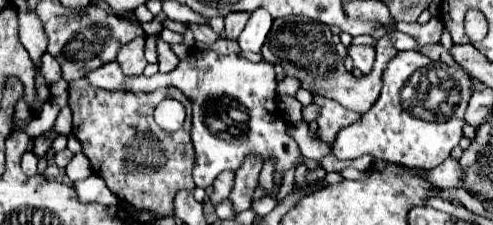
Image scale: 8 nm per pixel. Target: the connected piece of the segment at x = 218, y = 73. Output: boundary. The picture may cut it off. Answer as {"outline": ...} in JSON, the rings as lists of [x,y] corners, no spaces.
{"outline":[[[191,49],[187,59],[179,63],[177,69],[173,69],[167,75],[155,75],[151,79],[147,77],[135,77],[133,91],[153,91],[163,85],[177,85],[193,103],[193,129],[191,139],[195,147],[195,167],[193,167],[193,181],[197,187],[205,189],[209,187],[219,173],[223,171],[235,171],[241,167],[245,157],[249,153],[257,153],[263,161],[273,161],[275,173],[287,173],[289,169],[297,167],[301,151],[295,139],[289,135],[287,121],[277,105],[277,79],[271,63],[259,61],[251,63],[239,55],[217,55],[213,51],[199,51]]]}

